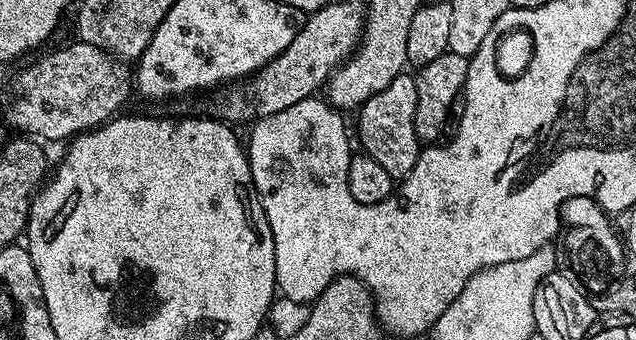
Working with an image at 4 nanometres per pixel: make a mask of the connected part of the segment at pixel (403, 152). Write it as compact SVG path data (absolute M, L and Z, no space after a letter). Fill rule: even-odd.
M412 73L395 76L383 92L375 92L371 100L361 107L357 118L357 134L361 137L360 149L376 160L395 180L406 178L415 168L415 160L420 156L423 146L415 132L415 100L417 99L417 80Z

